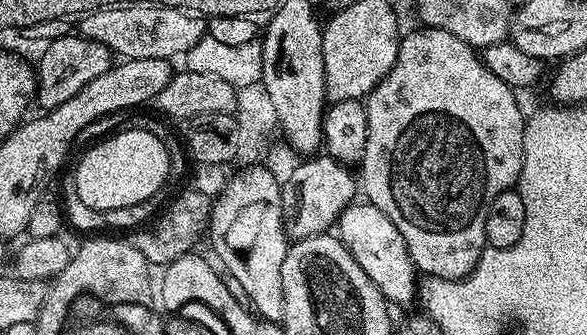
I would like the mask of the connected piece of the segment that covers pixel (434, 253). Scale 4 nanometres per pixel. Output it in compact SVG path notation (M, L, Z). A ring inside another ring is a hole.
M416 27L416 32L411 32L402 37L397 50L397 60L393 62L393 68L378 86L376 86L365 98L367 106L367 121L369 122L369 138L365 138L365 154L361 161L361 192L397 230L401 230L401 238L405 238L409 254L413 258L416 269L424 277L436 276L442 280L462 280L475 269L481 258L483 249L488 247L485 234L485 218L487 208L497 198L497 194L512 191L518 185L519 175L523 169L523 126L525 112L519 109L515 101L516 89L510 88L493 70L484 66L480 53L467 44L457 34L449 34L449 30L440 28Z

